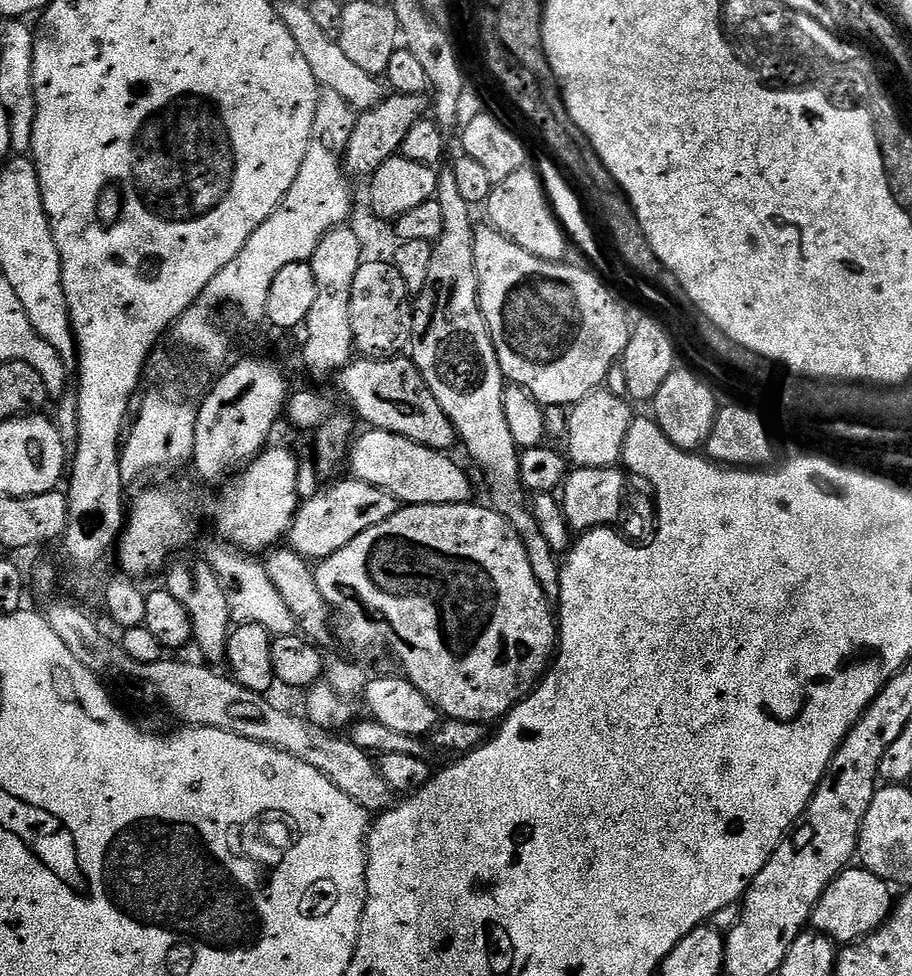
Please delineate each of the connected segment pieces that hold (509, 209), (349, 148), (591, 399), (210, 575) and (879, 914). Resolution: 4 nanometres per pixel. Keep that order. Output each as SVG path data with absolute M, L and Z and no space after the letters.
M535 167L520 168L514 174L510 174L510 178L495 185L488 195L486 211L487 223L518 246L522 246L522 250L543 260L563 261L567 257L564 255L568 252L568 246L570 247L569 237L549 203L544 183Z
M388 94L378 106L359 113L354 130L350 134L350 142L344 147L345 169L353 177L372 177L378 166L382 166L382 162L399 153L406 134L410 134L410 126L414 126L414 122L418 122L425 115L424 104L426 108L425 97L420 94L414 96Z
M604 391L591 392L577 404L571 405L566 456L577 468L610 468L621 463L626 434L634 419L633 405L623 395L615 396Z
M203 558L179 560L177 559L167 569L169 572L166 591L174 594L174 598L178 598L178 602L182 602L182 606L186 606L192 623L195 647L200 647L201 654L205 656L201 657L208 662L216 662L212 660L223 661L228 655L228 637L234 624L234 617L230 614L230 606L226 602L226 594L218 582L214 570Z
M849 866L844 869L822 894L822 898L812 911L811 927L828 936L840 946L855 944L857 940L871 935L888 921L894 907L893 889L887 880L878 878L862 866Z

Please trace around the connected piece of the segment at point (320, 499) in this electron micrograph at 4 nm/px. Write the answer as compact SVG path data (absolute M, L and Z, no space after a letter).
M337 479L332 482L337 484L314 493L309 500L307 497L296 510L286 540L292 550L309 562L322 561L330 554L342 550L342 546L354 542L354 538L370 530L370 526L386 522L386 518L390 518L402 506L396 497L378 486L370 486L370 482L347 479Z

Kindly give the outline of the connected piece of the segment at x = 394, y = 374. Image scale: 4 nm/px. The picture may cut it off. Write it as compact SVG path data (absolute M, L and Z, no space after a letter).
M397 354L383 360L353 359L334 377L340 392L356 407L355 415L365 420L372 430L398 434L410 442L447 453L457 447L458 437L450 418L438 406L438 398L430 394L430 386L422 378L418 366L407 355Z

